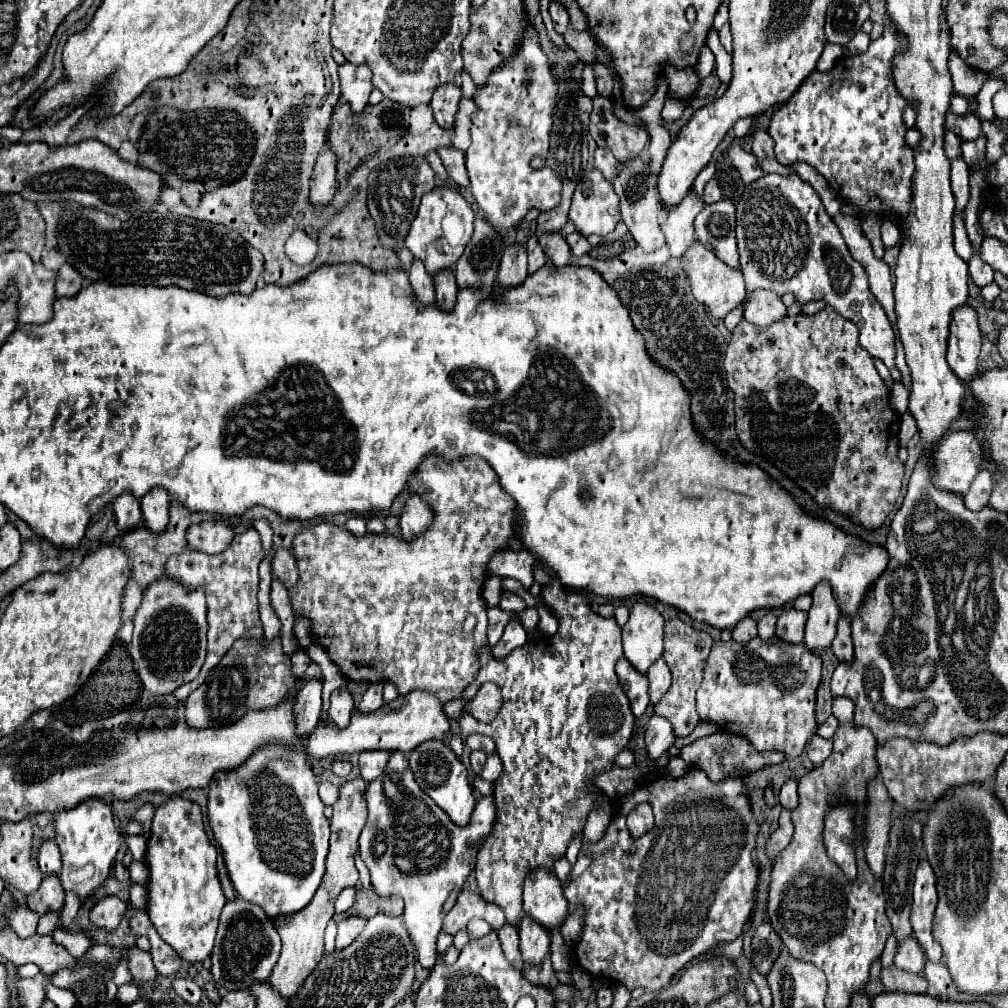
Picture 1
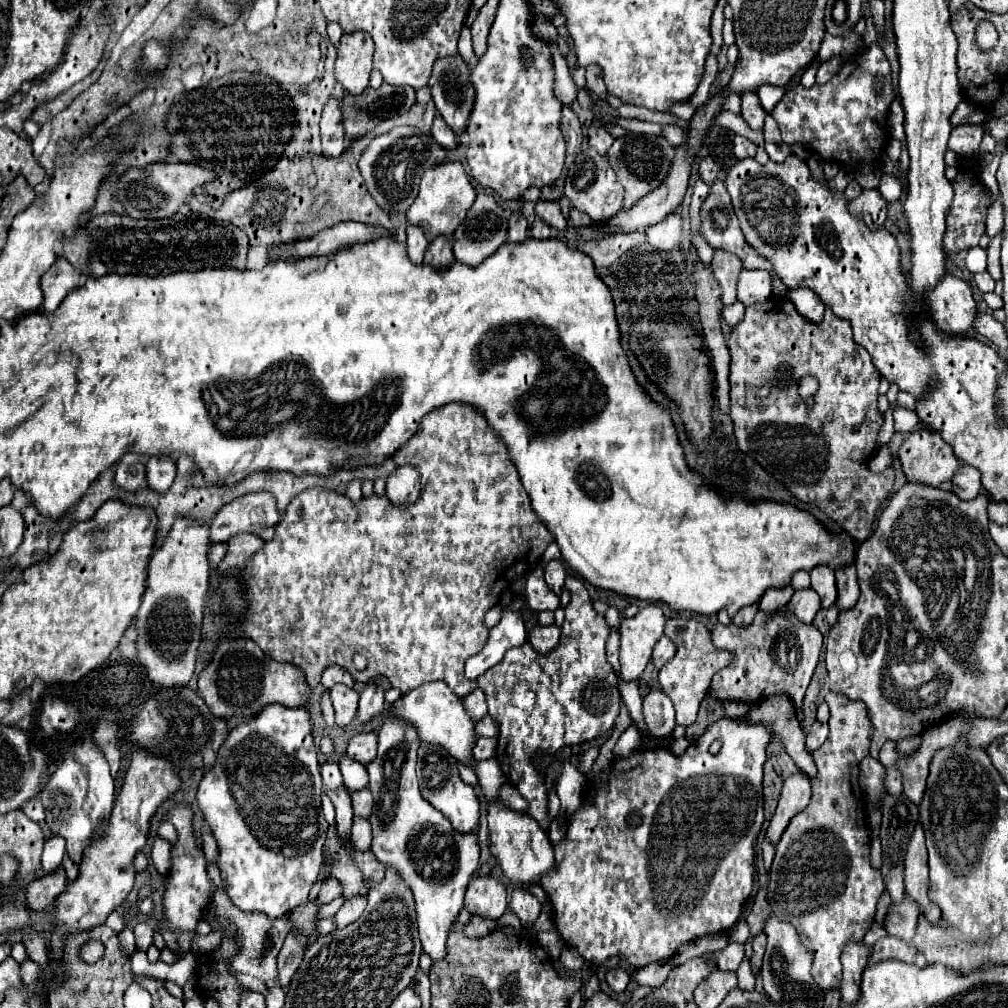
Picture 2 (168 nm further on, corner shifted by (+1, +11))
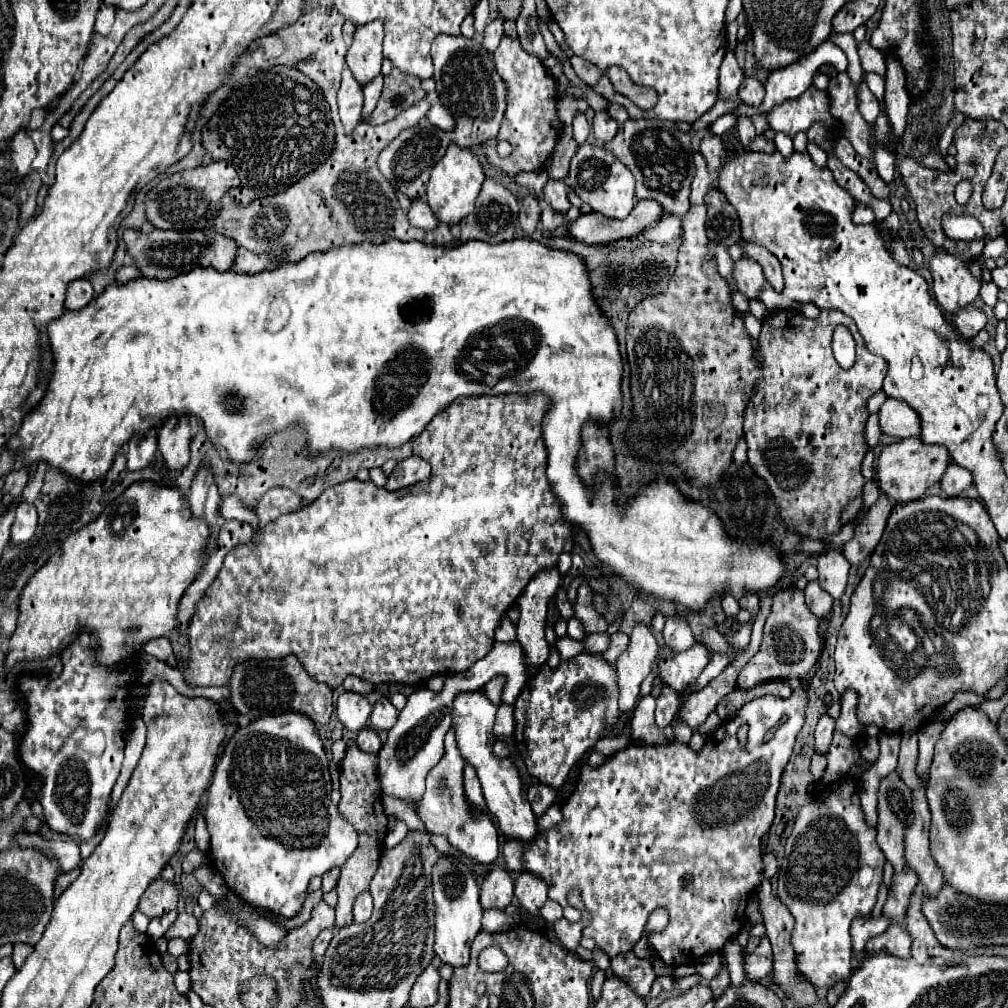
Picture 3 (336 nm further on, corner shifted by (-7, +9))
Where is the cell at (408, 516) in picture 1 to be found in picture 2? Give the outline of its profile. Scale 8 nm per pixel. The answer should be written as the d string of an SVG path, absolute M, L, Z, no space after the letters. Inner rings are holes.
M399 466L387 480L387 498L391 504L413 504L419 498L419 490L419 472L411 466Z

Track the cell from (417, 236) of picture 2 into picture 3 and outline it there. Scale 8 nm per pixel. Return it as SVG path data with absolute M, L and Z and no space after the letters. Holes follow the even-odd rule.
M415 198L415 202L411 202L407 216L409 216L409 224L415 228L421 228L421 230L433 230L439 222L435 218L435 214L431 212L431 208L427 206L425 198Z

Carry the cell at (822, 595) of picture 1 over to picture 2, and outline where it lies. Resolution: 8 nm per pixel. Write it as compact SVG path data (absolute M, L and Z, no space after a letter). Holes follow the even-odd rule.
M815 566L811 570L811 588L821 598L821 608L829 608L837 600L835 588L835 574L827 566Z

